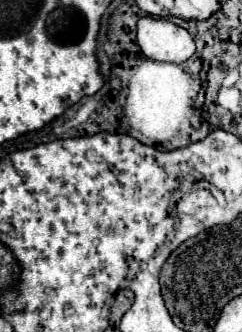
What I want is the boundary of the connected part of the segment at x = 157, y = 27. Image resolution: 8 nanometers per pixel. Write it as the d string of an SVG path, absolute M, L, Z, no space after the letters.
M142 17L138 21L140 49L150 59L164 59L170 63L184 63L194 55L192 37L180 25L170 25L162 19Z

